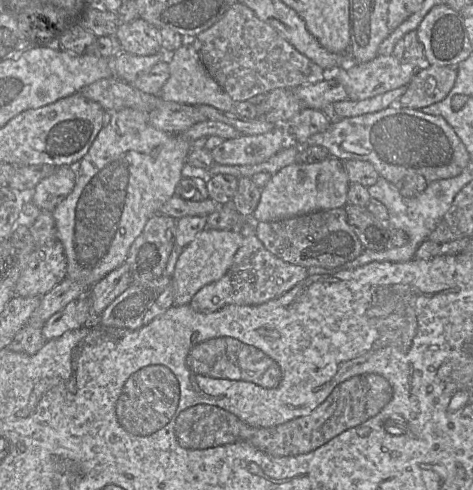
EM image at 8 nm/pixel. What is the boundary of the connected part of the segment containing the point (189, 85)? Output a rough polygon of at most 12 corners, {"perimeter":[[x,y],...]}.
{"perimeter":[[190,41],[166,58],[163,100],[234,113]]}

